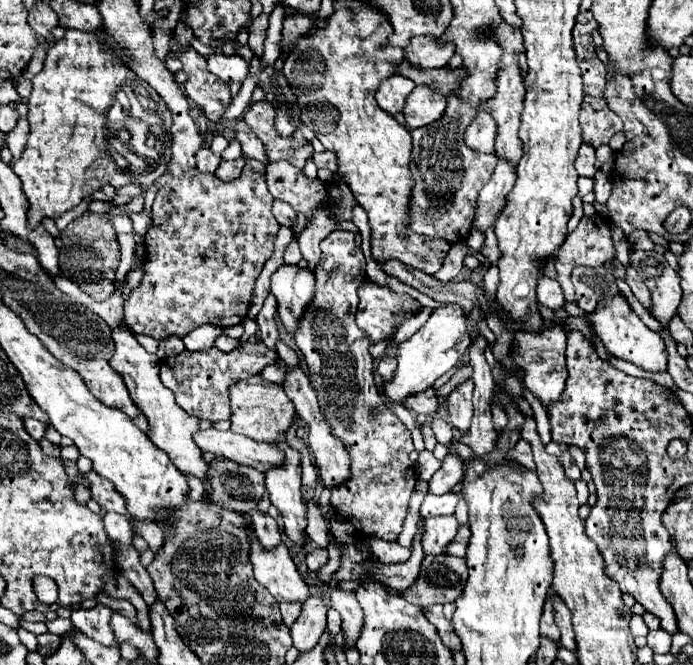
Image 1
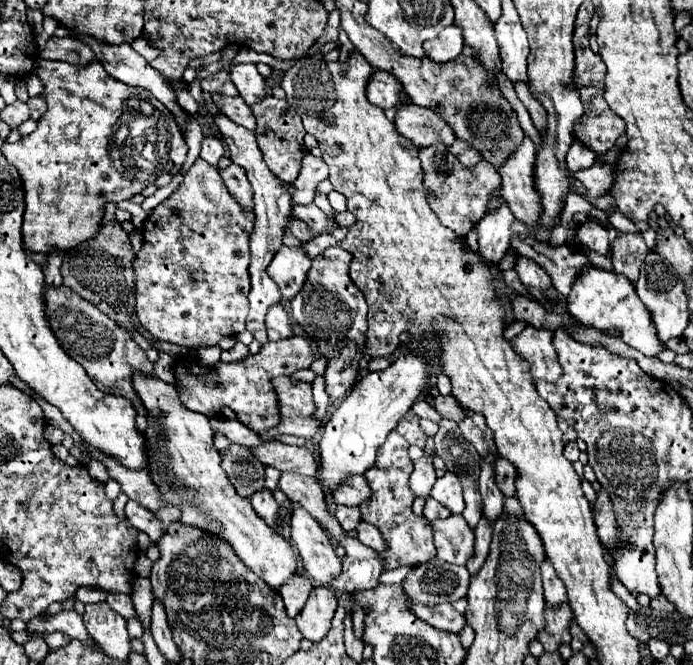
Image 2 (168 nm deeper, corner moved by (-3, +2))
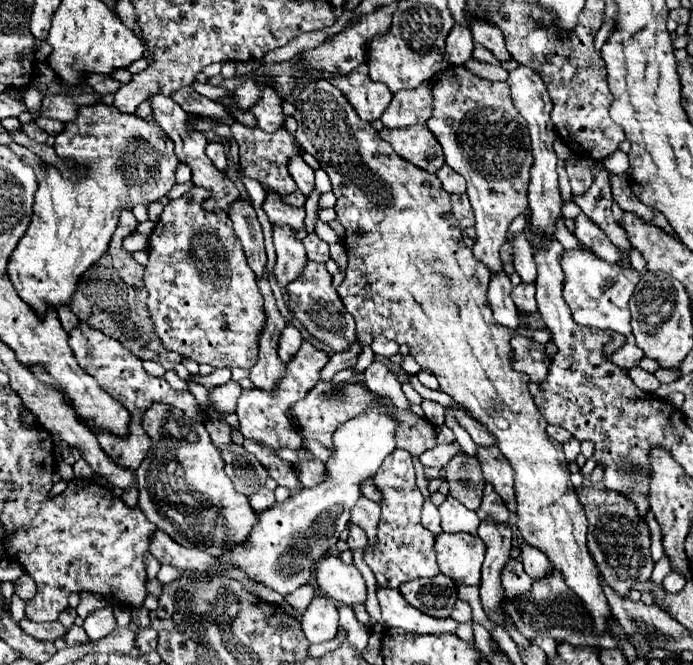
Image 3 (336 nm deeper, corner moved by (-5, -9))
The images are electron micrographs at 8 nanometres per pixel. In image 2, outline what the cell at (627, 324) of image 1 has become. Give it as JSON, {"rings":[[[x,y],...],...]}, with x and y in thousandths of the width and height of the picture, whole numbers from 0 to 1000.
{"rings":[[[853,395],[844,398],[835,408],[833,420],[827,423],[824,441],[818,444],[818,468],[827,477],[833,477],[838,486],[844,486],[844,492],[856,492],[856,495],[873,495],[879,489],[893,492],[899,498],[899,513],[934,537],[942,537],[960,525],[960,519],[948,513],[948,501],[942,501],[937,468],[919,447],[913,426],[896,411],[876,408]]]}

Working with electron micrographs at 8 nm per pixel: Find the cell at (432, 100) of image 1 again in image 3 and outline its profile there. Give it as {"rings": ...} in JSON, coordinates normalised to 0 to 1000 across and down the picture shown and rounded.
{"rings":[[[599,186],[593,192],[553,192],[547,195],[547,205],[558,211],[576,235],[616,259],[631,259],[642,247],[639,223],[613,186]]]}

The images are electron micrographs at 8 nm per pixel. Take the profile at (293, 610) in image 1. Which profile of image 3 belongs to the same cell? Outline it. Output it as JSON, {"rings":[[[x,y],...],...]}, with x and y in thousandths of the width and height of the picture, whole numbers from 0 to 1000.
{"rings":[[[437,878],[437,881],[431,881],[423,893],[414,893],[411,902],[420,908],[420,914],[426,917],[429,926],[437,926],[437,920],[440,920],[443,911],[449,908],[452,896],[455,896],[452,881],[449,881],[449,878]]]}

